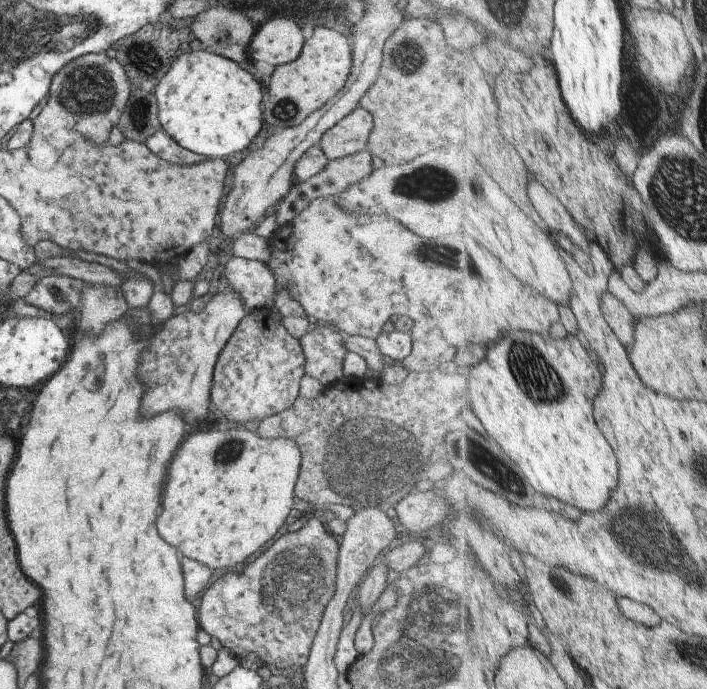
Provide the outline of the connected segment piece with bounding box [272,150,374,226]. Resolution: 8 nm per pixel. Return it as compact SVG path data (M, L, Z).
M365 150L342 159L332 159L323 172L316 174L316 176L310 178L308 181L294 182L283 200L273 209L274 212L272 213L276 215L276 223L278 223L279 226L288 224L288 222L292 221L313 199L327 195L338 195L344 190L350 189L350 186L359 184L363 179L366 179L366 176L372 174L374 170L372 167L372 157L370 152Z

